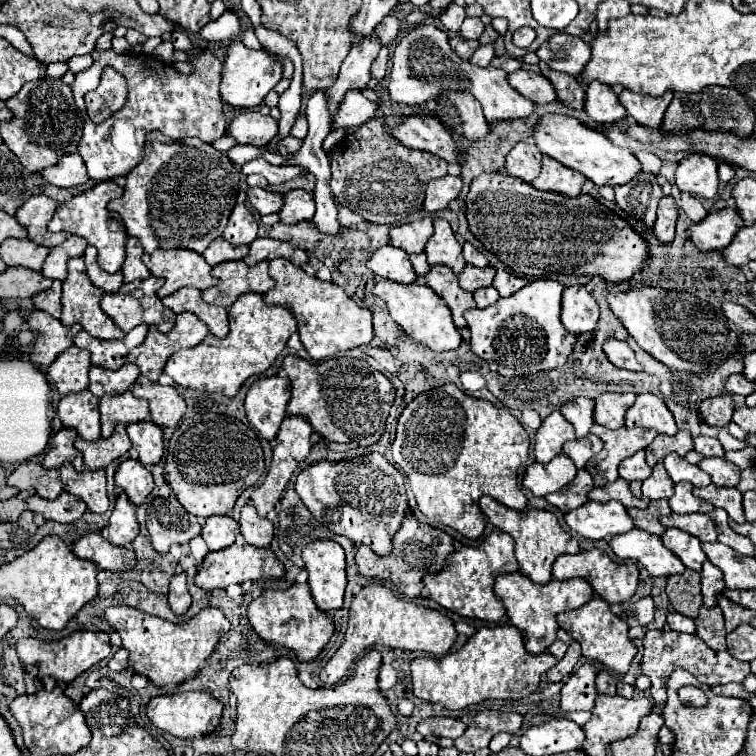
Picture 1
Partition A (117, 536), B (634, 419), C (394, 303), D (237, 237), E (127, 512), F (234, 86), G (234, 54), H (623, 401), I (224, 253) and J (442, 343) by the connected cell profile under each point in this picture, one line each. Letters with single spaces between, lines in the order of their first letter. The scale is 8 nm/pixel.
A E
B
C J
D
F G
H
I

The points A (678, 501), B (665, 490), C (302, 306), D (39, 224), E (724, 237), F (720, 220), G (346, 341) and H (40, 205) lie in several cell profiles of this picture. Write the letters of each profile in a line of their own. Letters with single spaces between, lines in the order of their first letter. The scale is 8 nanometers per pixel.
A
B
C G
D H
E F

